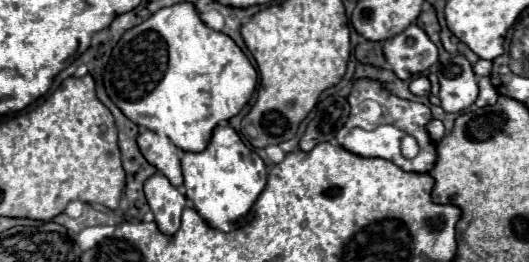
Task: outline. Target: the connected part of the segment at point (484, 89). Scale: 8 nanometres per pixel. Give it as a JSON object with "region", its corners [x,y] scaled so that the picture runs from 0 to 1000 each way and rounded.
{"region":[[[911,290],[904,313],[904,336],[907,336],[907,359],[904,359],[900,405],[930,405],[941,382],[941,351],[934,344],[926,290]]]}

